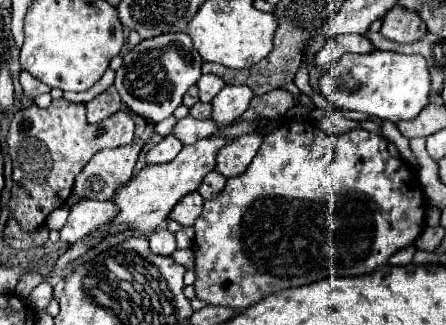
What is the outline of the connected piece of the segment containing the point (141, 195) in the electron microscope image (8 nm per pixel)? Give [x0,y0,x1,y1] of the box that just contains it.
[92,137,234,235]

